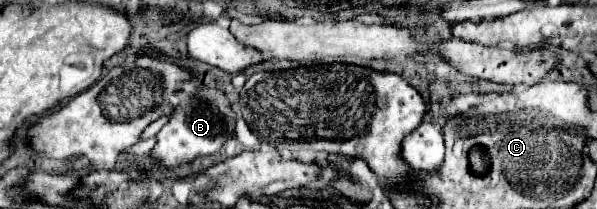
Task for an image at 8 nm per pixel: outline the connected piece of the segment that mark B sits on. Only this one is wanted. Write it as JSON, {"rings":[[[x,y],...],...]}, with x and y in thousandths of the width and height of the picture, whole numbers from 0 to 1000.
{"rings":[[[332,416],[325,455],[308,464],[302,493],[288,502],[281,589],[258,646],[261,694],[248,732],[248,751],[275,809],[291,809],[302,789],[315,789],[332,751],[362,742],[375,684],[392,656],[392,531],[389,493],[375,435],[358,416]]]}

